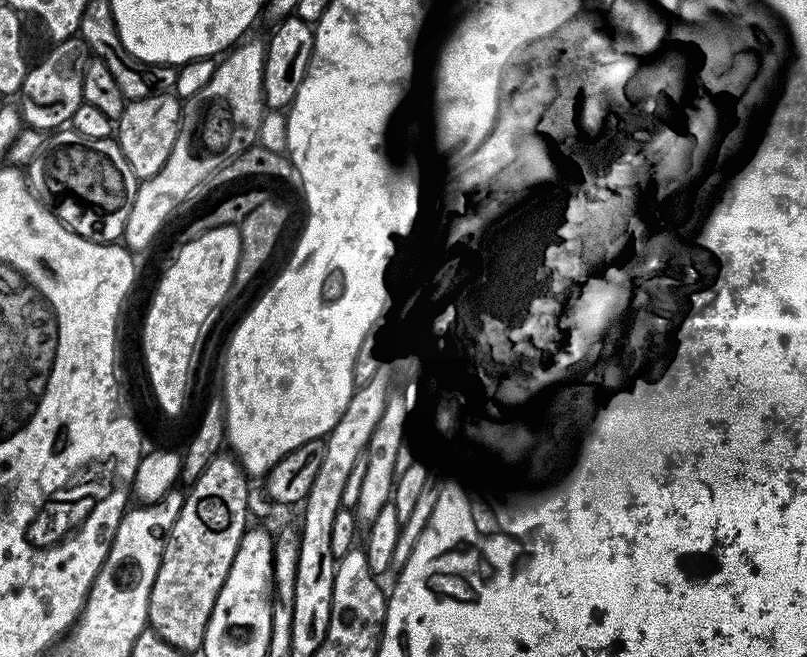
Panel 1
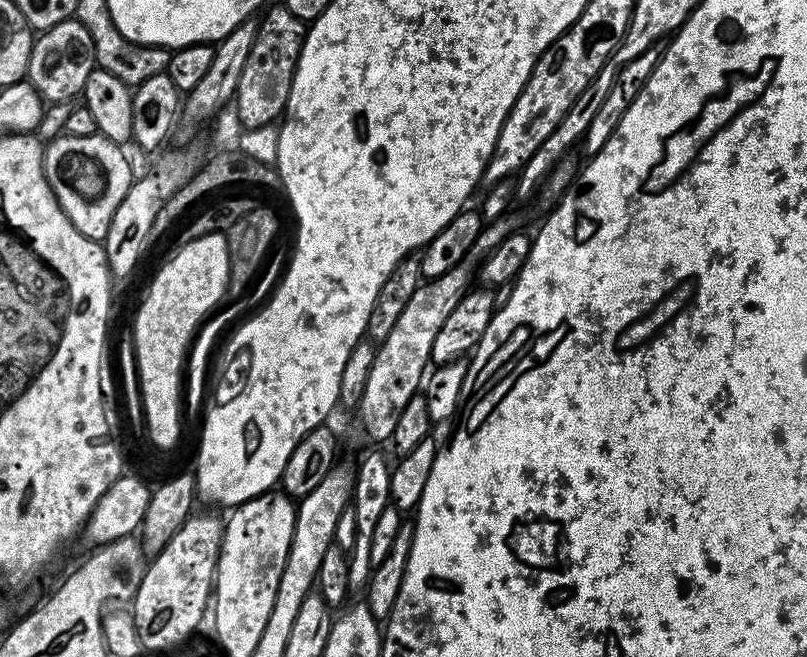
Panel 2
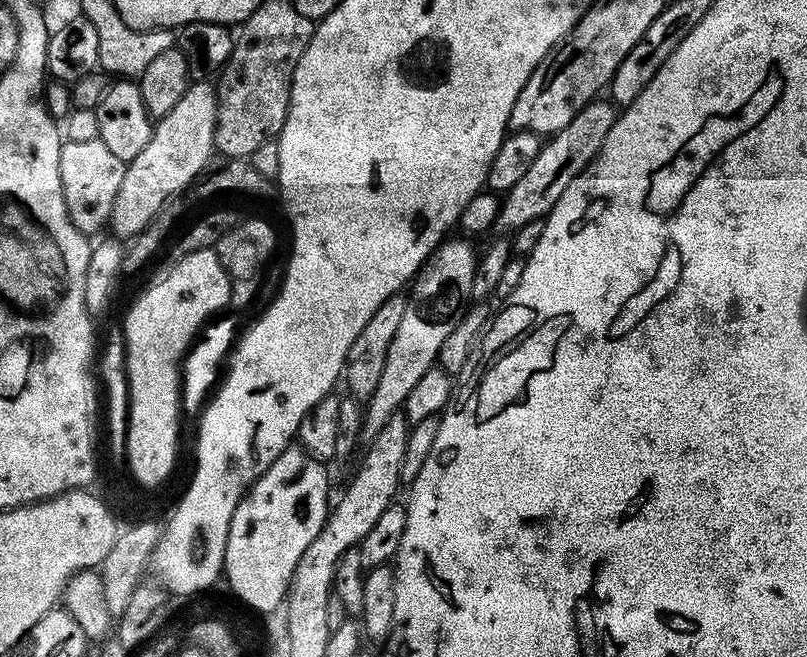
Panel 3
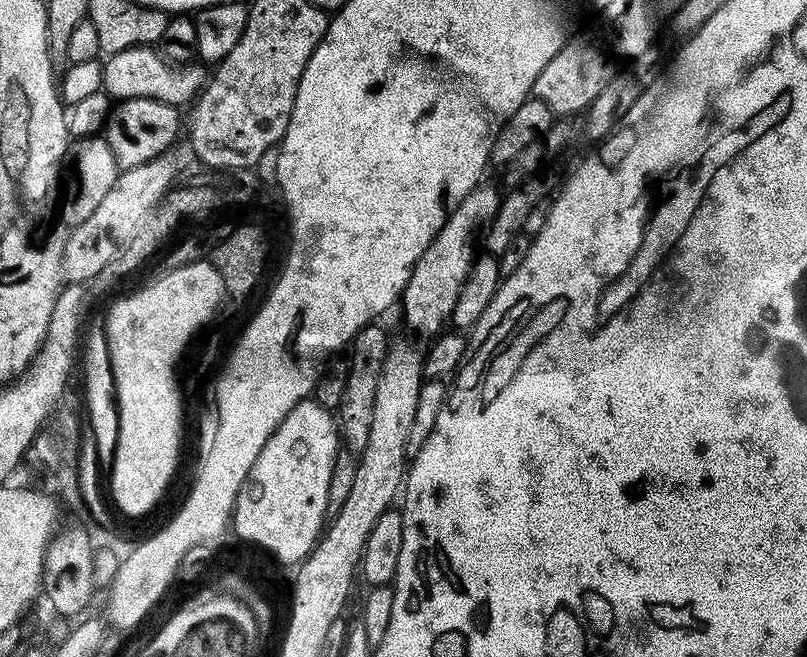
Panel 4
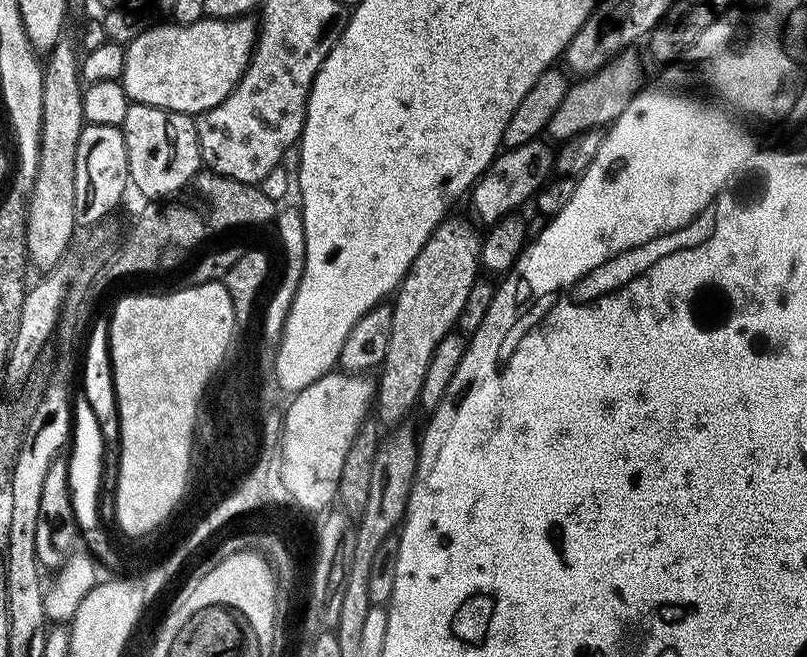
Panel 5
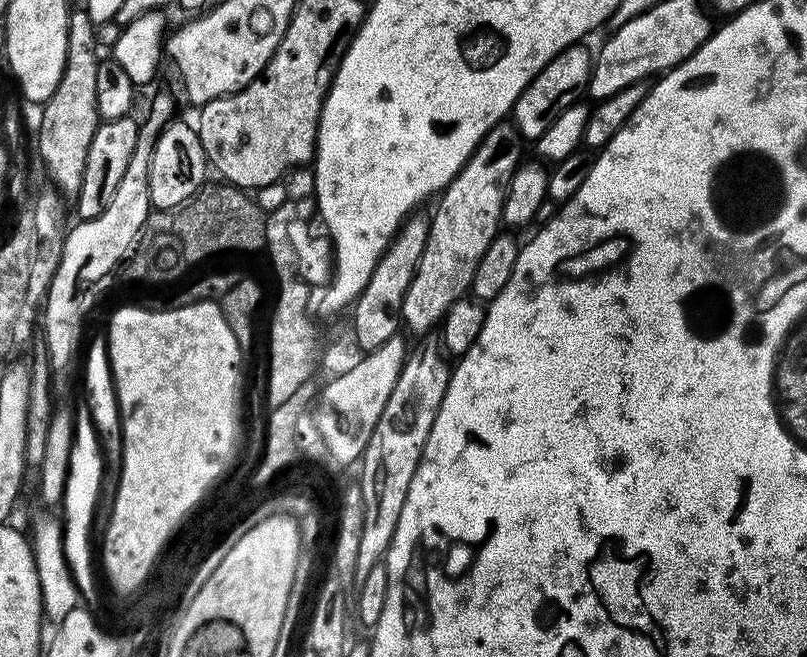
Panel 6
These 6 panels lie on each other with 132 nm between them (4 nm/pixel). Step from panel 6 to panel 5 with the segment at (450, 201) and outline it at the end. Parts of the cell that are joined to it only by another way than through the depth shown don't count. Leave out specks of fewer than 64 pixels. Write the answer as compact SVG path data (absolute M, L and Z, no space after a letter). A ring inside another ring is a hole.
M445 219L432 231L432 236L422 246L418 258L404 275L394 296L393 322L390 326L389 345L378 368L380 380L375 389L374 408L380 411L379 419L399 425L404 415L417 407L423 380L435 347L445 335L457 327L462 306L476 284L480 265L481 237L468 224L460 220Z

